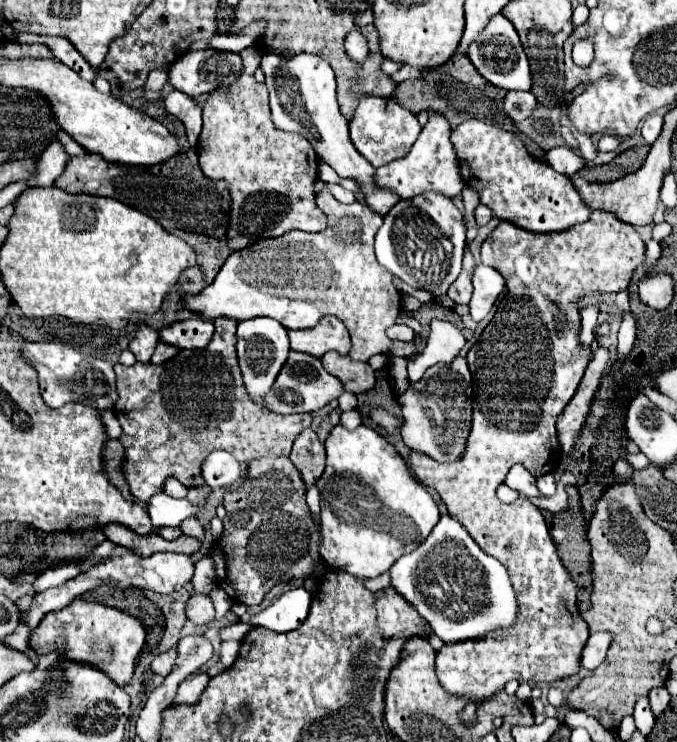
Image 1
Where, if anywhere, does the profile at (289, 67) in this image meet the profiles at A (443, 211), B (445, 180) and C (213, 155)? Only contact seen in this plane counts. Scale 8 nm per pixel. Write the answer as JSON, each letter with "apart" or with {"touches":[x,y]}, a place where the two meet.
{"A":{"touches":[392,207]},"B":{"touches":[384,188]},"C":{"touches":[284,129]}}

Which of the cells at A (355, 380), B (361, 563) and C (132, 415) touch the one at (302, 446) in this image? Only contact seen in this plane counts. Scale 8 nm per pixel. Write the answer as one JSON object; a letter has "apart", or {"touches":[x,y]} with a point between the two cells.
{"A":"apart","B":{"touches":[324,463]},"C":{"touches":[295,440]}}

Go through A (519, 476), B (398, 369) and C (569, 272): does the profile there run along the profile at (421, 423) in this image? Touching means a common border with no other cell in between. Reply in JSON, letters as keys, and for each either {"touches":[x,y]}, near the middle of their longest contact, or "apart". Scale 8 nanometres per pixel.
{"A":"apart","B":{"touches":[404,391]},"C":{"touches":[469,430]}}

